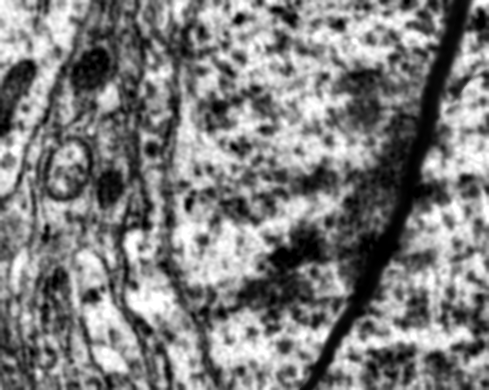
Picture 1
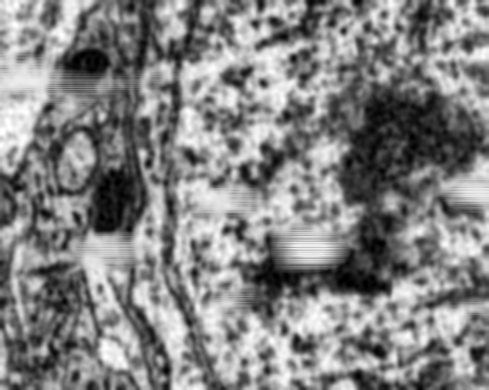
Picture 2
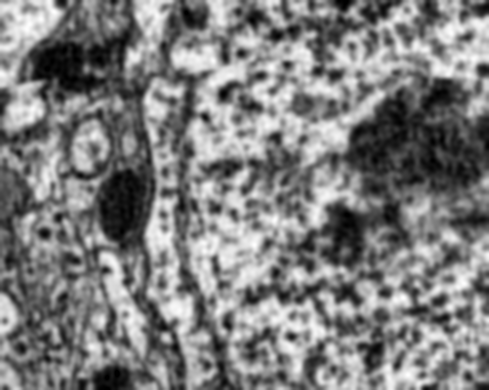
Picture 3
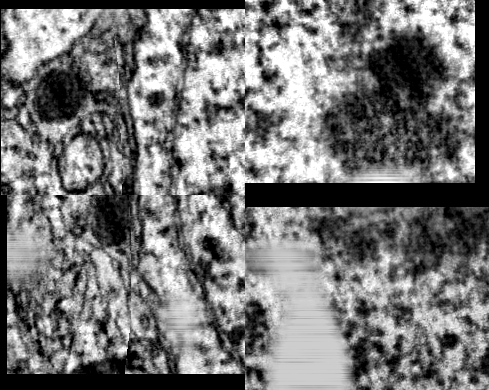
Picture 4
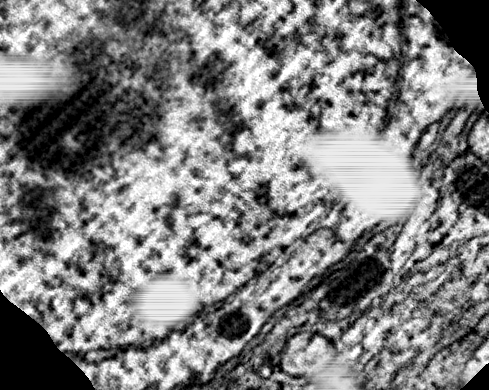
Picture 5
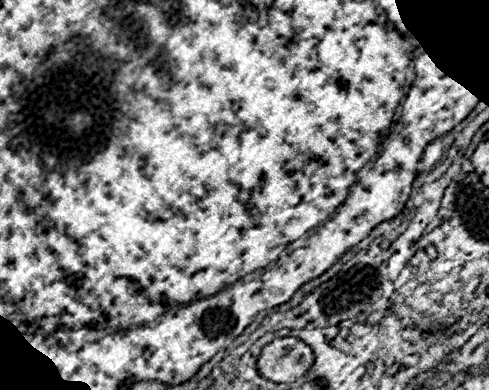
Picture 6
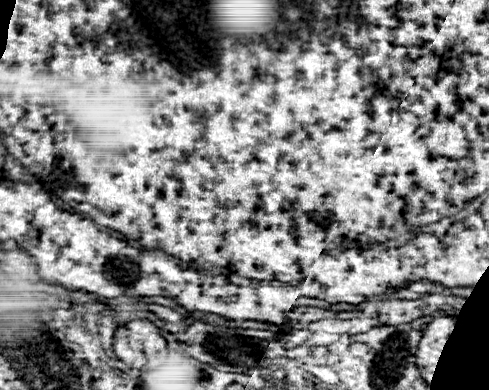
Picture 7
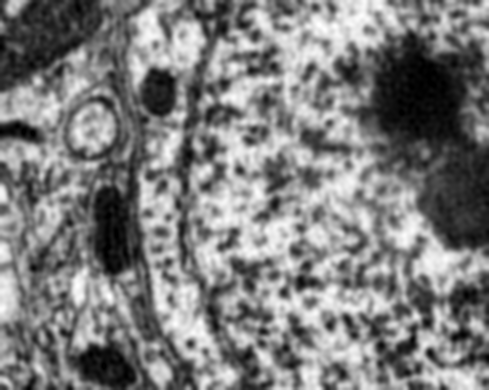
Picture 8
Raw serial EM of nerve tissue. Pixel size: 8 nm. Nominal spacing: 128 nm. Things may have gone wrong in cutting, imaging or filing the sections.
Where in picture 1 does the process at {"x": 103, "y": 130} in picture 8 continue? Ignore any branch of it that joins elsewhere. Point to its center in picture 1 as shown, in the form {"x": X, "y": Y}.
{"x": 69, "y": 166}

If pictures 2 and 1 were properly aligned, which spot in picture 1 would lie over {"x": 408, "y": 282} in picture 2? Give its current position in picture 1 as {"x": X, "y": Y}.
{"x": 401, "y": 273}

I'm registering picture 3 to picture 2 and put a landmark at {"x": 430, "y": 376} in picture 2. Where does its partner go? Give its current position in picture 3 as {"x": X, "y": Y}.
{"x": 445, "y": 386}

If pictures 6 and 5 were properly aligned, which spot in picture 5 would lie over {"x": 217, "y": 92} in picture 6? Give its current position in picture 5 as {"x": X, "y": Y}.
{"x": 207, "y": 95}

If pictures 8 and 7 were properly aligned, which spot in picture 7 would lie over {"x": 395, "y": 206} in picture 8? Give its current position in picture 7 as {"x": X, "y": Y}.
{"x": 284, "y": 66}

